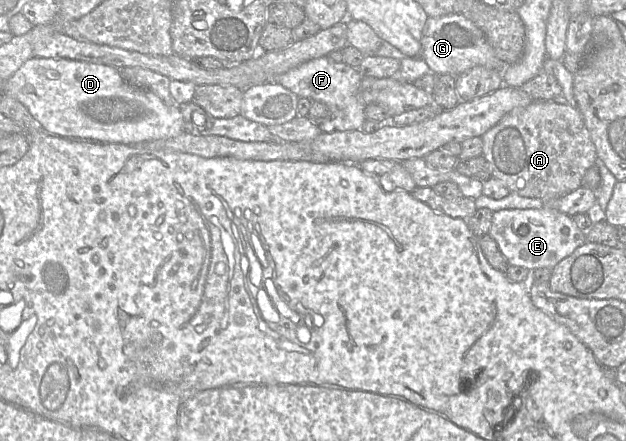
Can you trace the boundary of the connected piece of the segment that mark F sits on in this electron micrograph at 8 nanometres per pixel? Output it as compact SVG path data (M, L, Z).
M328 56L306 61L284 74L274 82L291 90L299 98L322 102L328 108L328 116L319 124L321 133L334 131L359 130L366 120L366 105L358 99L358 91L363 76L358 69L341 62L337 63Z

